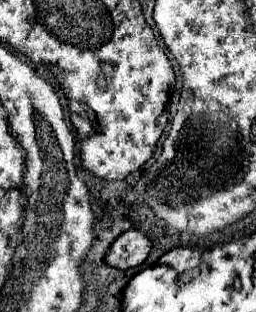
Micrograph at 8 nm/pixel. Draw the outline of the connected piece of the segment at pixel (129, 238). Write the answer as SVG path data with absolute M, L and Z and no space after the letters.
M140 230L124 232L108 250L106 262L114 268L128 270L140 266L152 250L152 240Z

